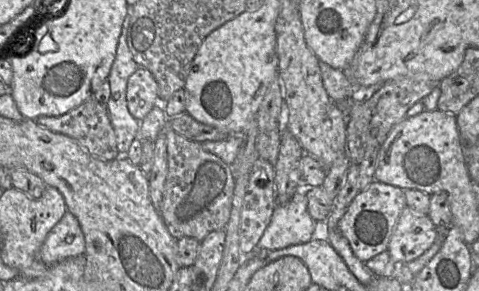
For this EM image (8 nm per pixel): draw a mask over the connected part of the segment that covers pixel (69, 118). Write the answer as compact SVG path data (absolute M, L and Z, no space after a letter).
M93 97L61 116L40 116L35 121L41 127L74 139L93 157L107 161L120 157L107 107Z

